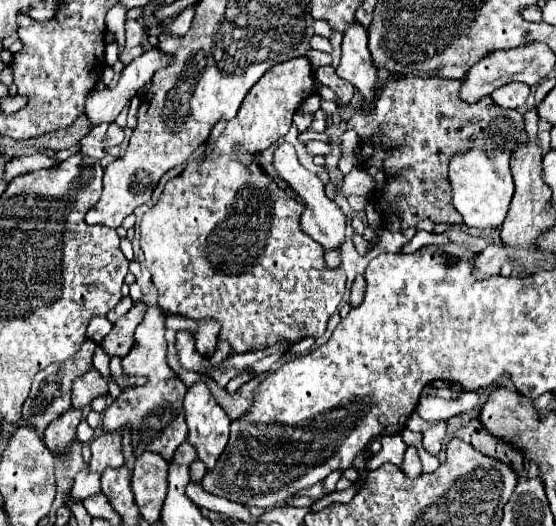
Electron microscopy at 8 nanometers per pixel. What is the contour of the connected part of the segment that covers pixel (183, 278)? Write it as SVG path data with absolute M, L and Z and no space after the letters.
M299 57L299 59L291 59L287 63L277 63L275 67L271 67L264 76L255 83L255 87L251 87L251 91L247 93L247 99L243 99L243 107L239 107L235 119L231 121L219 121L213 129L211 129L211 135L207 137L205 145L209 147L203 161L199 161L197 165L189 165L189 169L185 169L181 175L173 177L171 181L167 181L159 201L141 217L141 249L145 253L145 265L147 269L151 271L151 277L153 277L153 285L157 287L159 291L159 307L165 311L165 313L181 313L181 315L187 315L195 321L199 319L205 319L205 317L213 317L213 319L219 319L221 321L221 333L219 333L219 339L227 339L235 353L245 353L249 351L251 347L257 347L257 345L275 345L279 341L299 341L307 335L315 335L315 337L321 337L325 333L325 327L327 327L327 321L329 317L335 313L337 305L341 303L343 295L345 295L345 283L347 283L347 277L345 277L345 271L341 267L337 269L329 269L325 259L323 259L323 247L319 247L319 243L315 243L303 229L301 229L301 215L303 215L303 203L301 201L295 201L291 199L289 195L285 195L285 191L281 191L275 181L261 169L257 167L257 157L273 145L273 141L281 139L287 135L287 131L291 129L291 121L293 121L293 115L295 111L299 109L299 105L311 97L315 91L315 77L313 77L313 69L311 69L311 63L307 57Z

